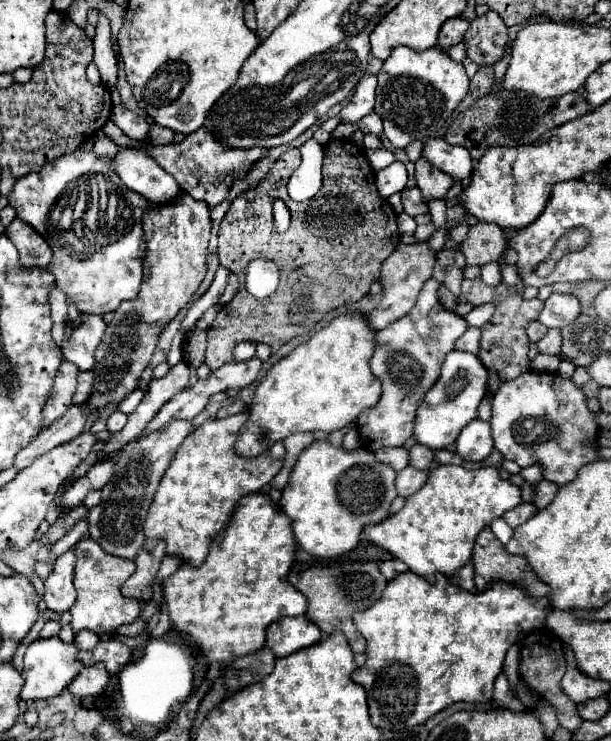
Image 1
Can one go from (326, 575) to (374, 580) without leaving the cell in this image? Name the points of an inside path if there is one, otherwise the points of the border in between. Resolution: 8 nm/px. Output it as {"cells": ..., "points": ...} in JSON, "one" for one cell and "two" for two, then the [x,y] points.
{"cells":"one","points":[[350,586]]}

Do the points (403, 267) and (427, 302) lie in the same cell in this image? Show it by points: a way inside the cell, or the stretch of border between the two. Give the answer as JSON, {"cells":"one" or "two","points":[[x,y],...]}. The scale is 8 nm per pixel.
{"cells":"two","points":[[378,331],[408,314],[415,305],[423,284],[432,278]]}

